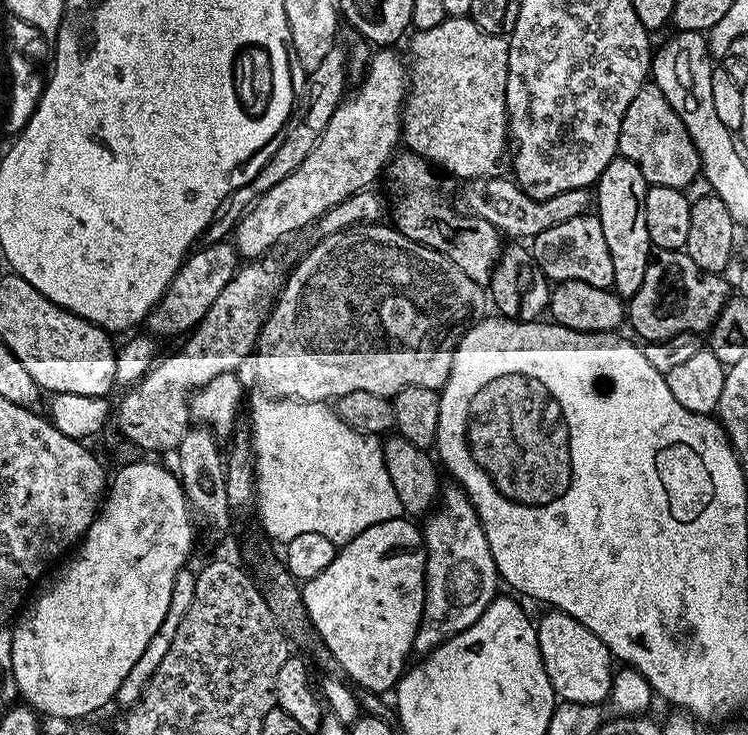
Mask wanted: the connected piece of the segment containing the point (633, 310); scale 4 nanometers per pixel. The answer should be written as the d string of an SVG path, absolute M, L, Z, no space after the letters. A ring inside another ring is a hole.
M660 250L649 259L646 278L626 304L626 320L641 341L674 338L674 334L704 334L730 298L730 284L723 275L704 272L684 250Z

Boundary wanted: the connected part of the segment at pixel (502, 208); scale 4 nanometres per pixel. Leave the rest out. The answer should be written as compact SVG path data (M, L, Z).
M473 178L463 185L464 200L469 204L471 215L486 218L501 234L512 242L528 242L533 236L558 226L558 222L570 222L570 218L585 215L593 207L594 196L589 189L566 190L554 198L536 200L521 190L515 179Z

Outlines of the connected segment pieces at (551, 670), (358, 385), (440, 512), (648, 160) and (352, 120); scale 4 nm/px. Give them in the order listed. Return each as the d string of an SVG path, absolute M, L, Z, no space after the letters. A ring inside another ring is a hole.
M548 610L541 620L535 621L538 634L538 650L542 654L542 666L546 666L546 678L550 678L550 686L557 697L566 703L591 704L600 706L611 697L612 678L614 675L614 657L612 651L594 634L594 630L586 630L578 618L570 618L570 614Z
M384 222L374 224L356 224L353 228L342 230L338 234L319 237L316 245L301 258L295 261L289 271L280 295L276 297L272 311L267 320L260 326L260 338L256 342L254 361L256 360L256 376L265 393L282 400L298 400L305 404L319 404L321 402L335 402L341 396L354 394L354 390L366 390L370 394L393 397L404 388L443 388L450 378L452 359L456 353L456 345L466 329L477 319L479 310L486 304L485 289L472 278L462 274L446 254L438 254L438 250L430 250L402 233L395 227Z
M451 487L439 493L438 503L422 524L426 553L424 613L420 615L420 625L412 643L412 652L416 654L433 652L439 644L454 638L454 634L462 634L462 630L474 626L474 622L482 618L486 606L496 599L496 587L502 584L475 506L463 488Z
M653 82L645 83L623 115L619 155L634 162L648 184L685 189L701 173L699 153L676 112Z
M380 50L380 52L371 57L367 69L359 81L360 89L356 93L349 95L341 100L340 105L334 110L326 130L322 130L322 138L306 154L306 162L290 174L290 178L282 178L278 186L266 190L262 198L249 210L238 222L234 233L234 243L236 251L240 253L245 261L257 260L259 256L265 256L267 252L273 251L277 247L279 240L284 240L287 236L292 236L295 232L307 229L316 223L317 218L326 214L338 202L342 202L347 196L353 196L355 192L365 191L376 179L381 179L389 160L392 159L397 151L398 145L402 140L402 113L404 110L404 101L406 93L410 88L410 72L400 61L400 56L396 50Z

